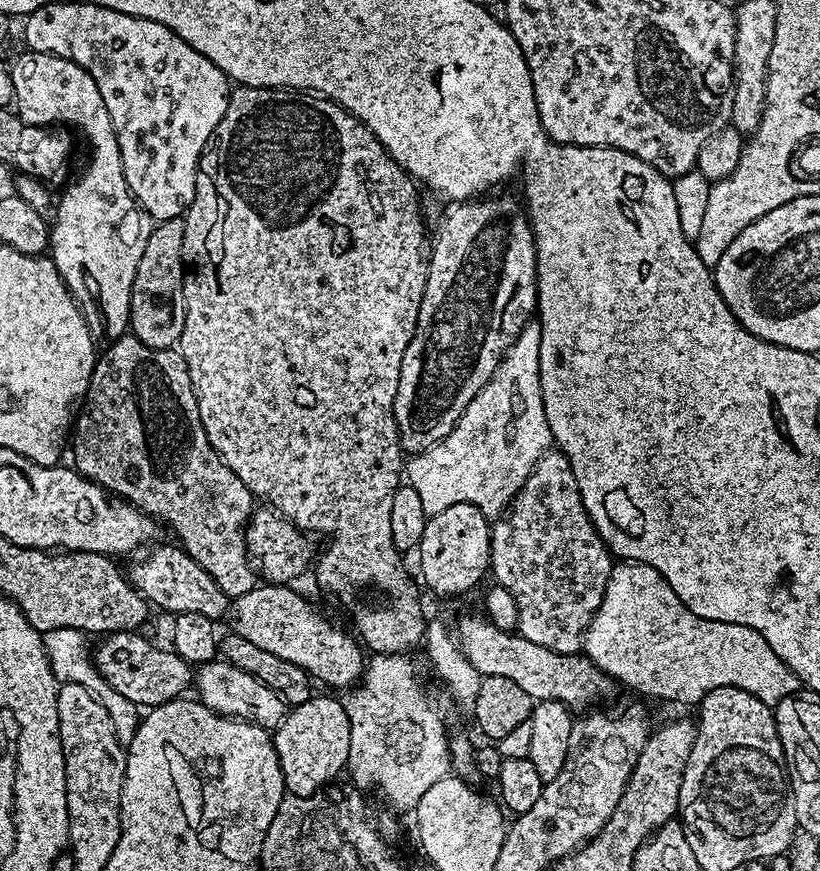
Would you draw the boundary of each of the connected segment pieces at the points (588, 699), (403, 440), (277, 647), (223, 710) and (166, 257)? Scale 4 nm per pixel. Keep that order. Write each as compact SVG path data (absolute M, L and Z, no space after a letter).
M483 615L462 617L460 625L454 628L454 636L460 651L470 666L480 672L481 677L510 678L510 682L522 686L522 690L526 690L533 701L553 700L573 710L588 710L599 705L596 703L603 696L610 695L614 687L612 677L606 675L587 656L571 656L546 650L546 646L538 646L518 634L498 630Z
M492 196L487 198L473 198L455 205L456 208L440 224L440 233L434 236L430 244L430 255L428 258L428 273L426 274L426 290L422 294L422 306L418 310L418 322L414 338L410 338L410 346L406 346L406 354L402 354L402 370L398 374L398 394L394 394L394 406L392 417L400 431L400 446L405 453L419 454L427 452L442 438L454 430L458 418L474 402L474 398L490 382L494 370L504 360L508 348L520 337L520 331L533 319L536 312L536 236L532 233L532 222L522 211L519 199L511 200L508 196Z
M257 583L230 604L231 631L270 654L277 655L308 672L308 675L334 688L353 687L362 677L366 656L357 639L334 626L291 585Z
M222 658L211 660L209 664L199 665L195 669L194 692L200 703L206 705L211 712L244 720L247 724L257 724L259 728L275 730L286 715L284 700L274 694L266 682L254 678L254 674L246 674L246 670L238 670L238 666Z
M183 219L159 221L153 227L150 238L146 242L146 251L142 253L142 262L138 262L138 270L134 274L132 287L132 315L130 317L131 335L138 337L151 348L171 348L179 345L182 326L184 325L184 255L182 254L182 238L184 237Z

